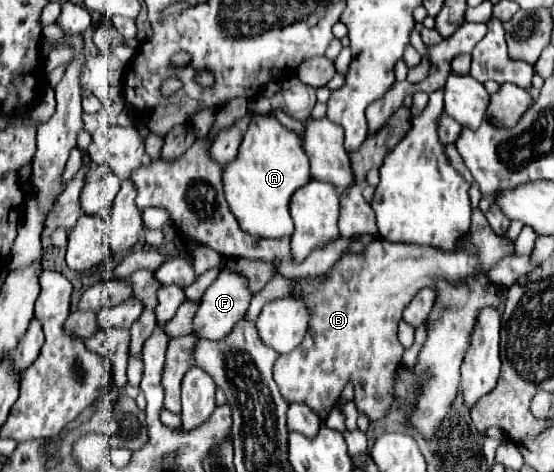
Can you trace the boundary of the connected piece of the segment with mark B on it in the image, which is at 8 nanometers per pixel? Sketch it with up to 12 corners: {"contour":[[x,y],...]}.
{"contour":[[486,216],[454,250],[382,238],[300,278],[312,310],[274,364],[320,418],[346,382],[370,420],[392,406],[402,310],[516,256]]}

